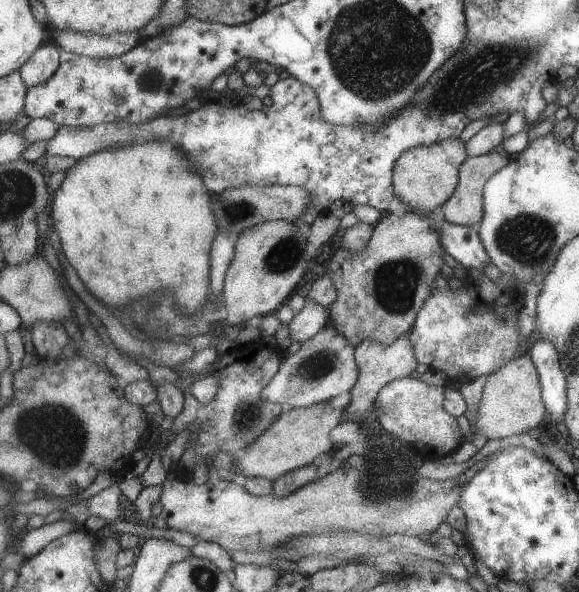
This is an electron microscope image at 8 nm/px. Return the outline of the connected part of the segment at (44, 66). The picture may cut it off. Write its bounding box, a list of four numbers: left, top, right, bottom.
[20,42,63,87]

